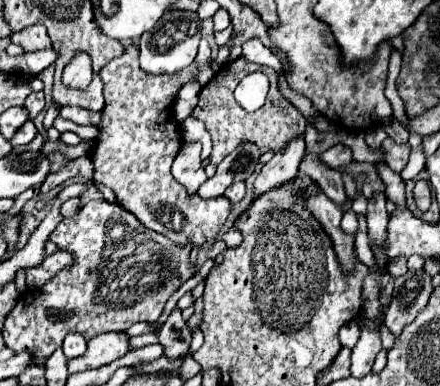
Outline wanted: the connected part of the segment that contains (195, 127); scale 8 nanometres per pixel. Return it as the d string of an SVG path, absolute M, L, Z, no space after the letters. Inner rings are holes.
M189 116L189 118L183 122L183 140L185 140L185 142L201 140L201 142L203 142L203 152L201 152L201 156L207 158L207 156L211 154L211 136L209 136L205 124L203 124L199 118Z

